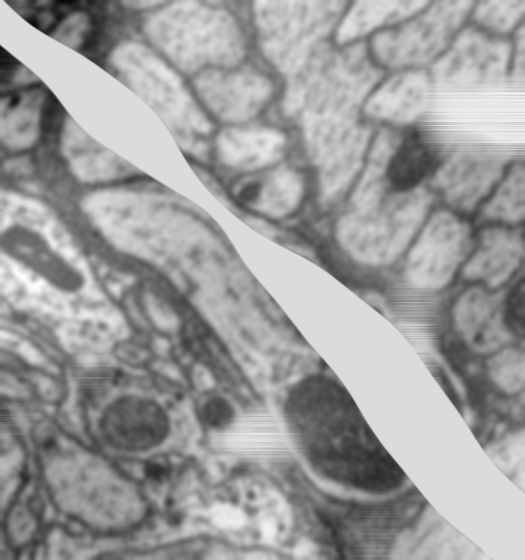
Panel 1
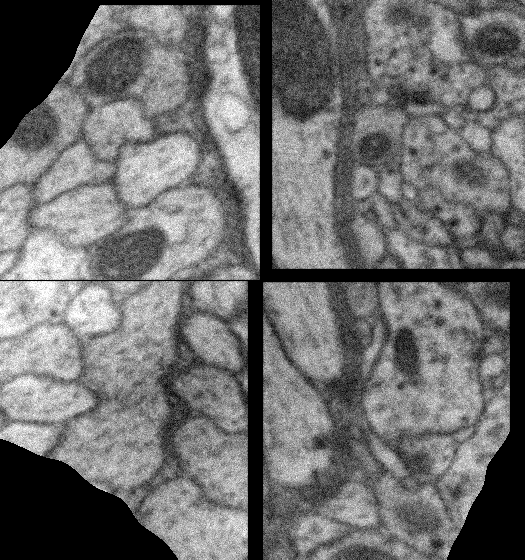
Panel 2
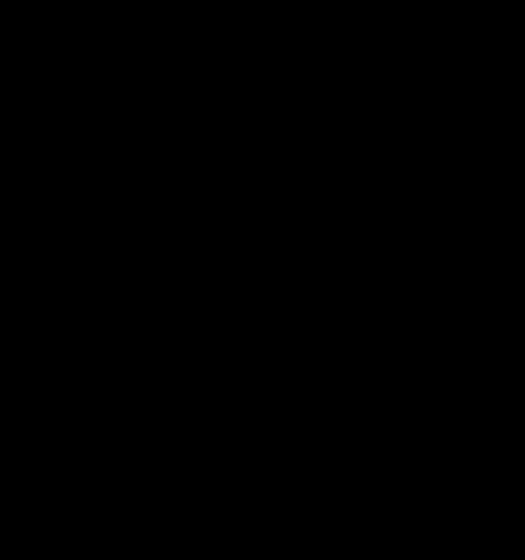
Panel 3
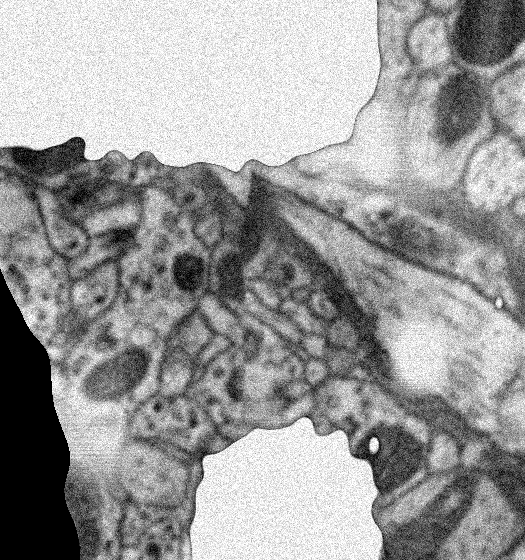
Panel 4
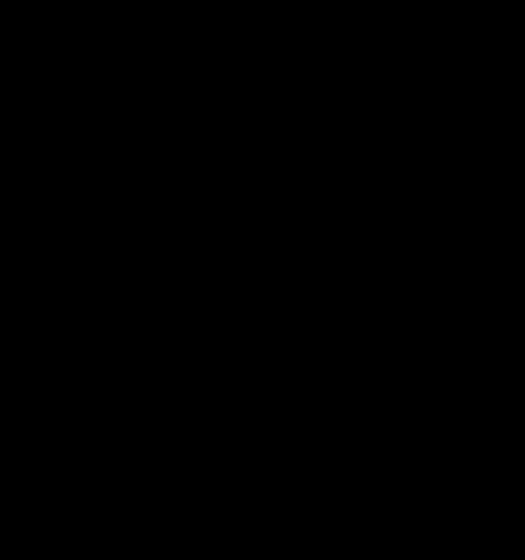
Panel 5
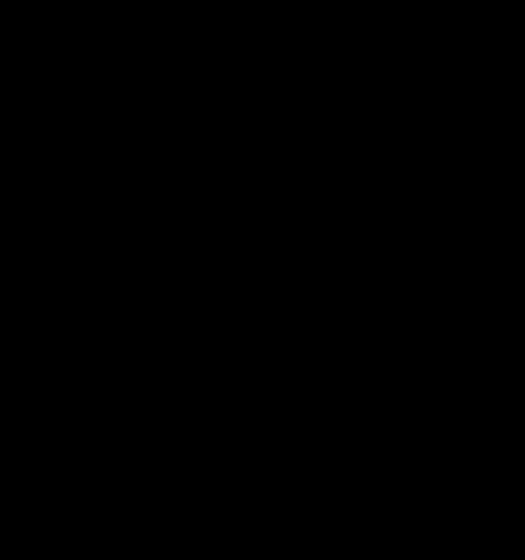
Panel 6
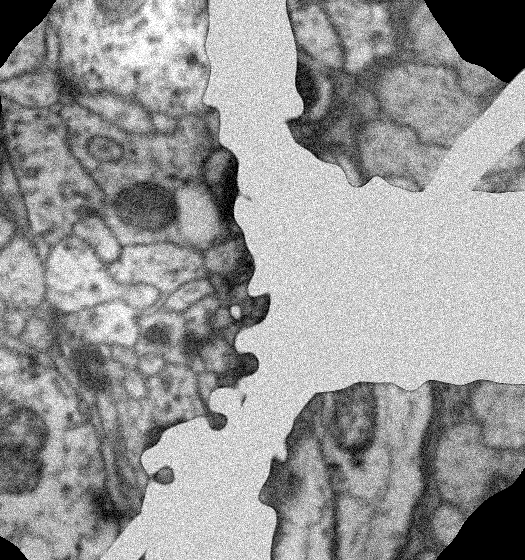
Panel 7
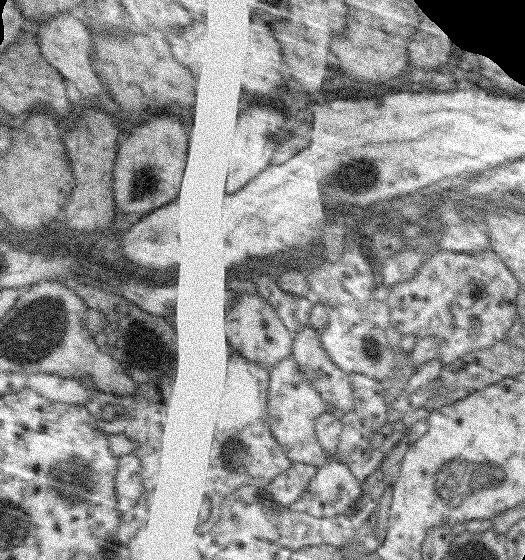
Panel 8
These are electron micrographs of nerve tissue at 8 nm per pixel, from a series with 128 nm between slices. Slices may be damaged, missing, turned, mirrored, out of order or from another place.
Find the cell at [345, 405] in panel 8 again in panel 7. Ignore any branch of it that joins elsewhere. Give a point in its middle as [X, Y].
[186, 297]

